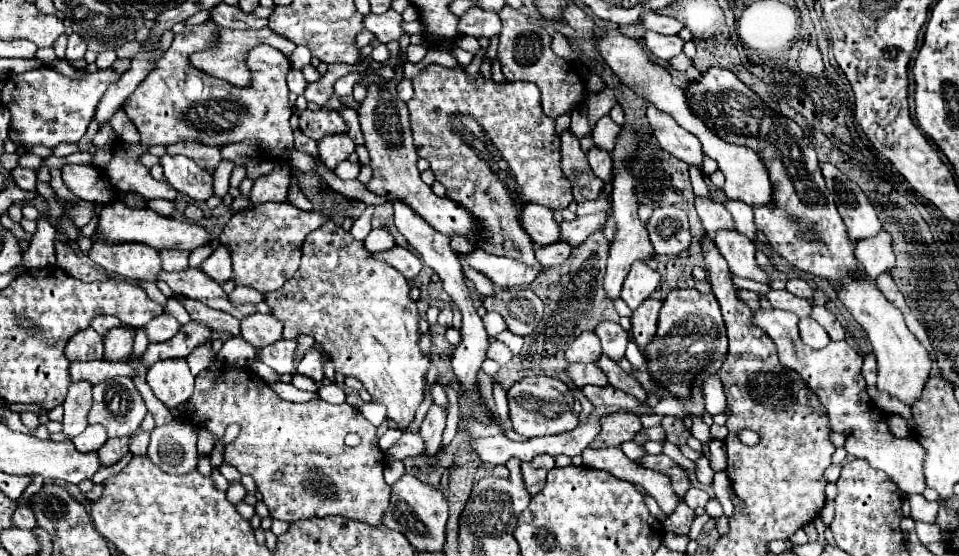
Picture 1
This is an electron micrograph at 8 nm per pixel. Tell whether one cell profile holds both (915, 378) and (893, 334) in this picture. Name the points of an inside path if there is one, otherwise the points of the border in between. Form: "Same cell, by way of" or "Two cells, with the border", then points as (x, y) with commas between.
Same cell, by way of (897, 356)

